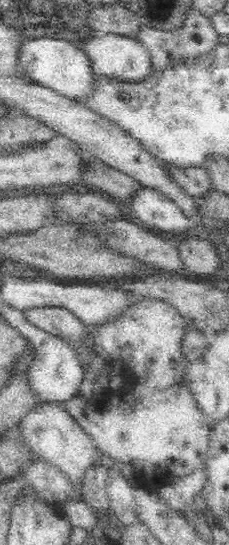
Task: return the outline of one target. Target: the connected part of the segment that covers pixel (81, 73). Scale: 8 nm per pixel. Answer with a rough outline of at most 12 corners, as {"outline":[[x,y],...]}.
{"outline":[[28,40],[24,68],[86,105],[98,97],[92,59],[71,41]]}

